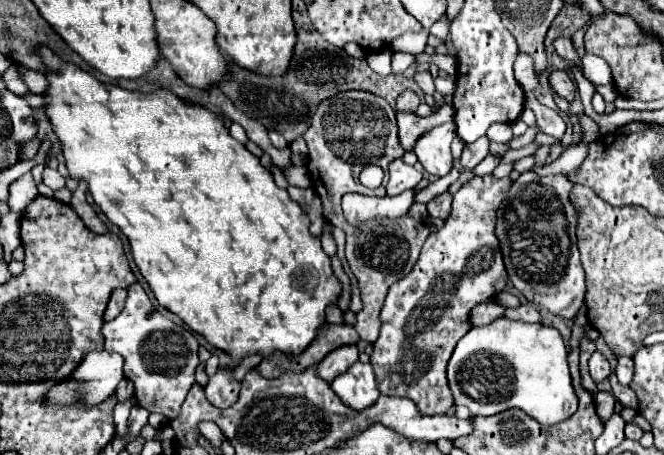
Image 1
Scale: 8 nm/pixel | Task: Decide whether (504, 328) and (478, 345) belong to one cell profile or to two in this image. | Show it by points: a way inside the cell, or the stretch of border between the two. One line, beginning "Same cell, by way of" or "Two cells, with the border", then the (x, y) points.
Same cell, by way of (491, 336)

